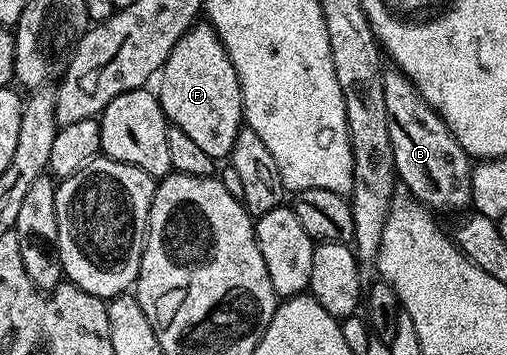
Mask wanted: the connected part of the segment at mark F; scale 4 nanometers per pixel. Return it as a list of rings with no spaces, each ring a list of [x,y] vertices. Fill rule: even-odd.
[[[196,21],[191,29],[184,32],[181,40],[177,40],[173,52],[169,52],[167,63],[163,65],[163,69],[158,75],[158,82],[157,97],[168,123],[181,128],[181,132],[185,132],[191,137],[204,152],[209,152],[209,156],[213,156],[217,160],[226,159],[237,140],[237,132],[244,129],[245,126],[243,89],[239,83],[237,72],[233,68],[233,60],[227,55],[227,49],[224,48],[223,42],[211,27],[210,22]]]

